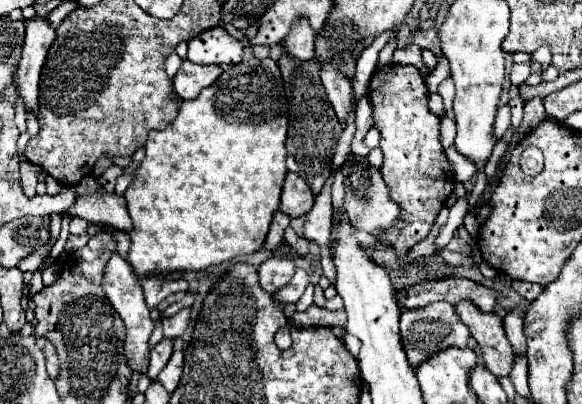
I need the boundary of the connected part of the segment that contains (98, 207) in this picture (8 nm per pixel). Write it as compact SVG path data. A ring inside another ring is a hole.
M100 193L100 195L84 195L78 197L76 203L70 207L70 215L78 215L88 223L110 225L120 231L132 229L132 219L126 209L126 201L120 195Z

